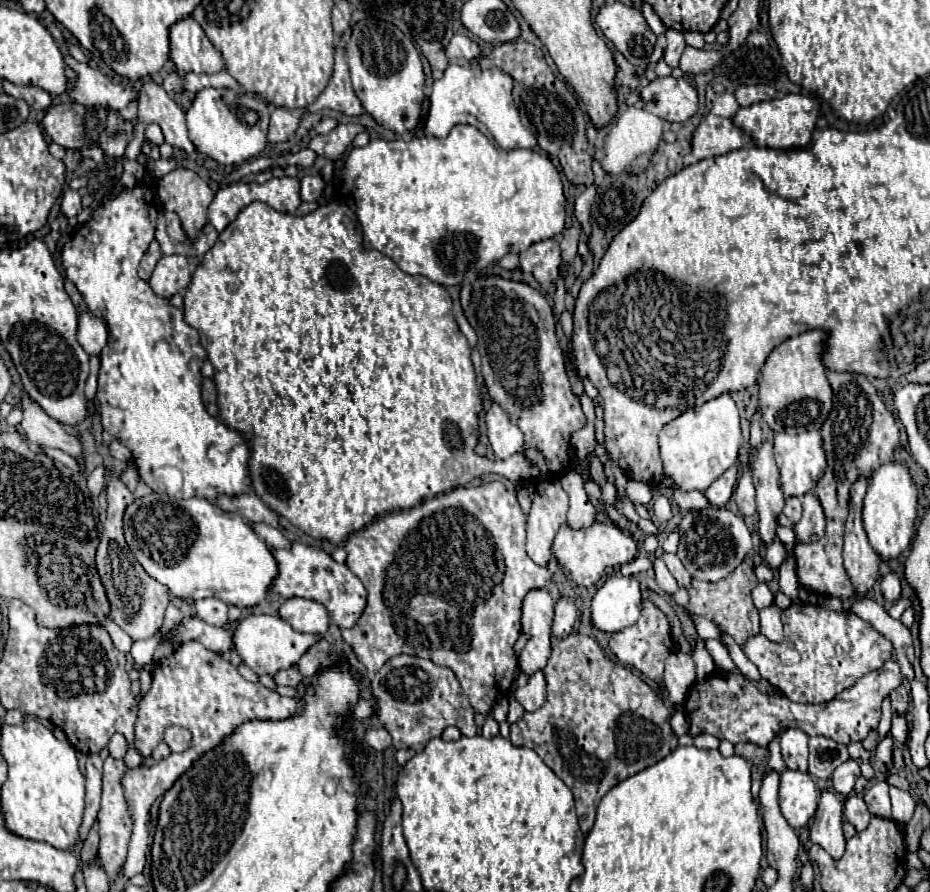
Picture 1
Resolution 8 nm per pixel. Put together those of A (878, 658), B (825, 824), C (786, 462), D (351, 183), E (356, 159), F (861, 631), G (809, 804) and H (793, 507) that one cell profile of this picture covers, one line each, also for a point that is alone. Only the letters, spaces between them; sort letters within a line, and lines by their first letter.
A F
B
C
D E
G
H

